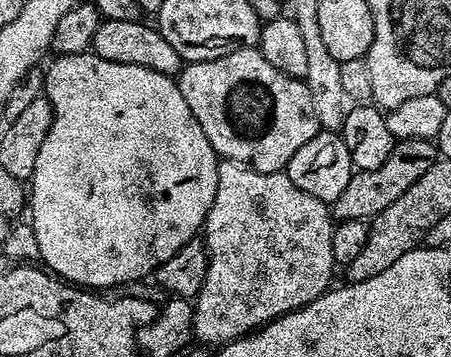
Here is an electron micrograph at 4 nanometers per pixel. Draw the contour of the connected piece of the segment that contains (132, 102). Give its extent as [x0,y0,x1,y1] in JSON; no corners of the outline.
[29,50,219,289]

